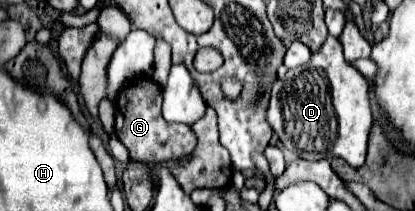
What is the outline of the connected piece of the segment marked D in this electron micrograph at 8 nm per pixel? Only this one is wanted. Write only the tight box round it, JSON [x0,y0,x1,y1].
[267,36,373,168]

